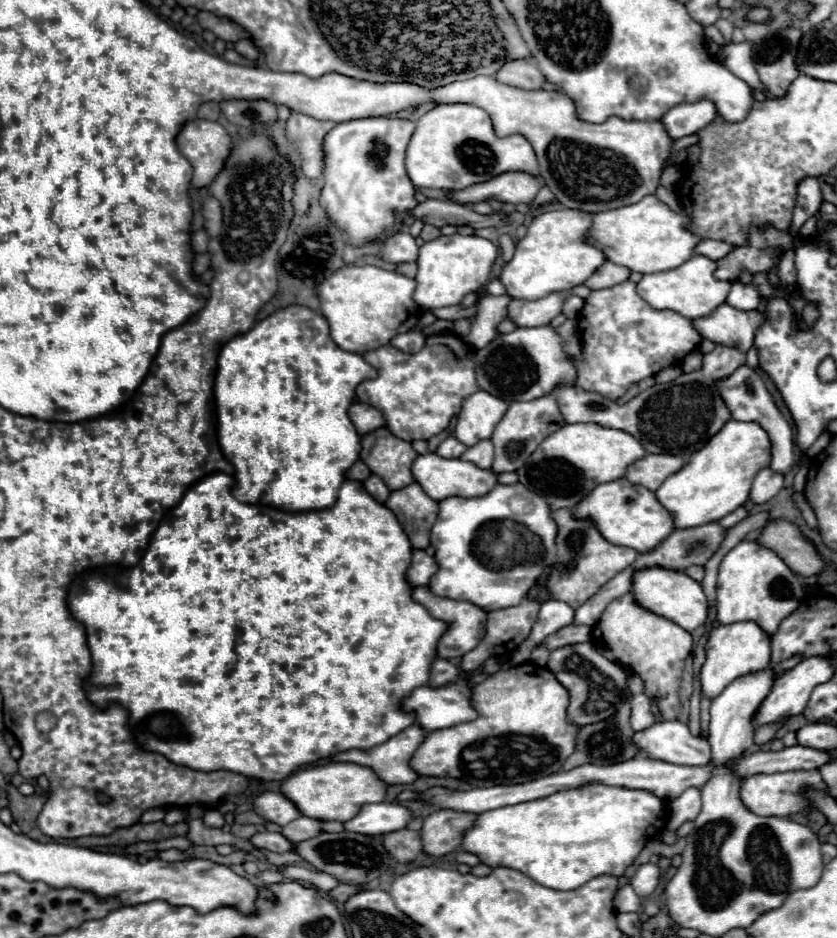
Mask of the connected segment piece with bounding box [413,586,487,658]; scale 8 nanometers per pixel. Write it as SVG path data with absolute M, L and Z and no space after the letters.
M429 586L415 588L413 590L413 600L423 604L433 618L449 622L449 628L447 628L447 632L443 634L443 638L439 640L439 646L437 646L437 654L441 658L463 656L463 654L471 652L481 642L483 630L485 630L485 624L487 624L487 612L479 610L479 606L475 606L471 602L459 602L459 600L451 600L451 598L445 598L445 596L437 596Z

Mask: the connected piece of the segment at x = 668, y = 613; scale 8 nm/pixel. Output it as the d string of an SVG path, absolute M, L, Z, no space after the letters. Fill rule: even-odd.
M665 568L641 570L633 576L633 594L635 594L635 600L643 608L647 608L663 618L673 620L687 632L693 632L695 628L703 626L709 618L709 604L707 604L707 596L703 594L701 584L695 582L693 578L689 578L685 572L671 572Z

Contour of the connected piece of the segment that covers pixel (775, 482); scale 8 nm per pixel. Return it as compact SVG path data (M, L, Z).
M771 468L759 470L759 474L753 480L753 488L751 488L751 500L755 504L765 504L769 502L773 496L777 496L777 492L783 488L783 476L773 472Z

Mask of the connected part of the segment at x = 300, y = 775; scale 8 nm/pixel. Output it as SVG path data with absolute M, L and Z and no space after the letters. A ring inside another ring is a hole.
M329 762L297 770L283 782L281 792L291 802L295 802L303 816L347 822L355 818L355 814L359 814L365 804L383 802L387 796L387 784L379 782L379 778L375 778L367 766L351 766L351 762Z

